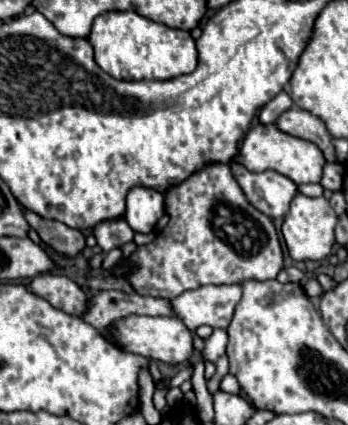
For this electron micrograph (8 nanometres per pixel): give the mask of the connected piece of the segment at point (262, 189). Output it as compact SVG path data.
M236 160L230 162L230 170L234 178L238 180L246 200L254 208L258 208L262 214L270 218L282 218L288 214L290 202L298 194L298 186L290 178L274 170L256 174L256 172L246 170Z

